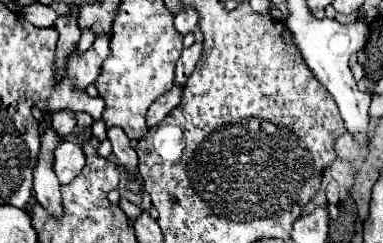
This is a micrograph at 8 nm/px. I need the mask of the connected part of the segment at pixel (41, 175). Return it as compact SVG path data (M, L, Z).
M47 129L45 135L41 135L41 153L33 171L33 191L41 207L47 209L51 217L61 219L63 217L61 193L59 193L61 185L53 173L53 151L57 147L57 141L59 139L53 129Z

